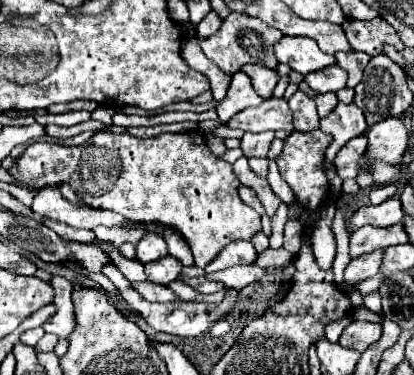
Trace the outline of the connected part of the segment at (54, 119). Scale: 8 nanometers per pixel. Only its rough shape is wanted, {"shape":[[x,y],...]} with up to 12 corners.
{"shape":[[90,112],[34,116],[38,124],[72,126],[90,118]]}

